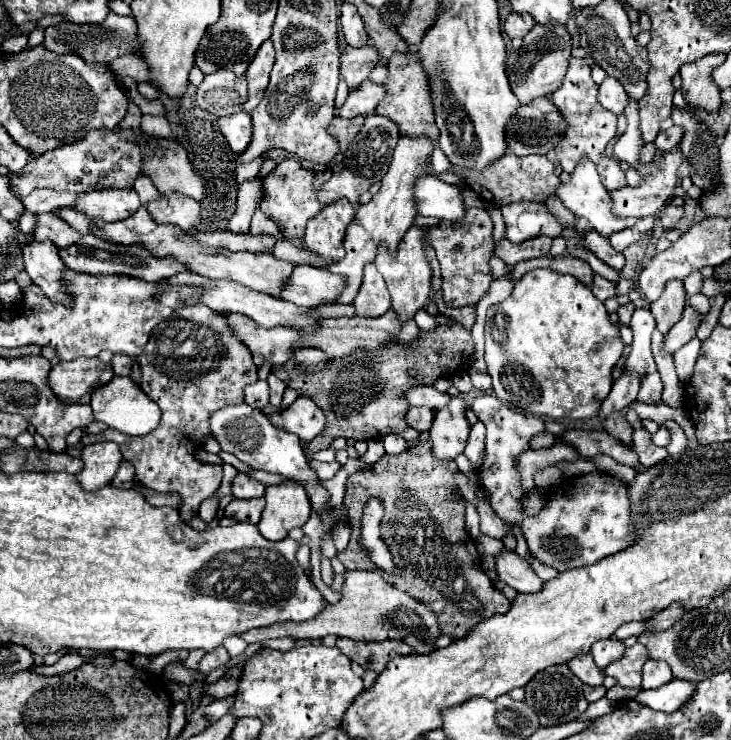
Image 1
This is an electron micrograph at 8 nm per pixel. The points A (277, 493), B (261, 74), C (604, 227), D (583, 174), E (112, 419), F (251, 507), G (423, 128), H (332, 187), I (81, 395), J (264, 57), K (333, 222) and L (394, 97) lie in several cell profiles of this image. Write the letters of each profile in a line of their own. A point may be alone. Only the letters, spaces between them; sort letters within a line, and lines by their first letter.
A
B J
C D
E
F
G L
H
I
K

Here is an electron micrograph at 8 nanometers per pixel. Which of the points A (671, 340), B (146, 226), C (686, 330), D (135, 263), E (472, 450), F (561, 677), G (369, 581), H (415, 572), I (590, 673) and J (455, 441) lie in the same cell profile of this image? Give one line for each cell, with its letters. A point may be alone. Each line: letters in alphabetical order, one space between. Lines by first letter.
A C
B
D
E
F
G
H
I
J

